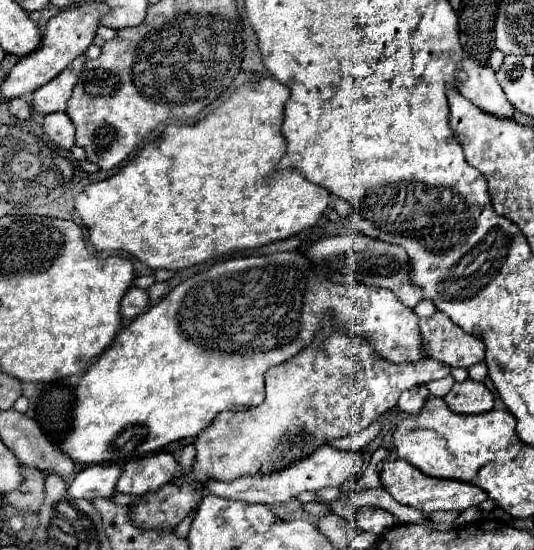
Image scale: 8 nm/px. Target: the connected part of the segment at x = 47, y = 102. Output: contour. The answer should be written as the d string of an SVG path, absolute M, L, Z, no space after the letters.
M81 54L75 62L71 62L67 70L63 70L59 76L55 76L51 84L45 84L43 88L39 88L39 92L33 92L33 110L43 116L53 112L65 112L67 100L71 98L73 86L77 84L77 76L83 64L85 64L85 54Z

